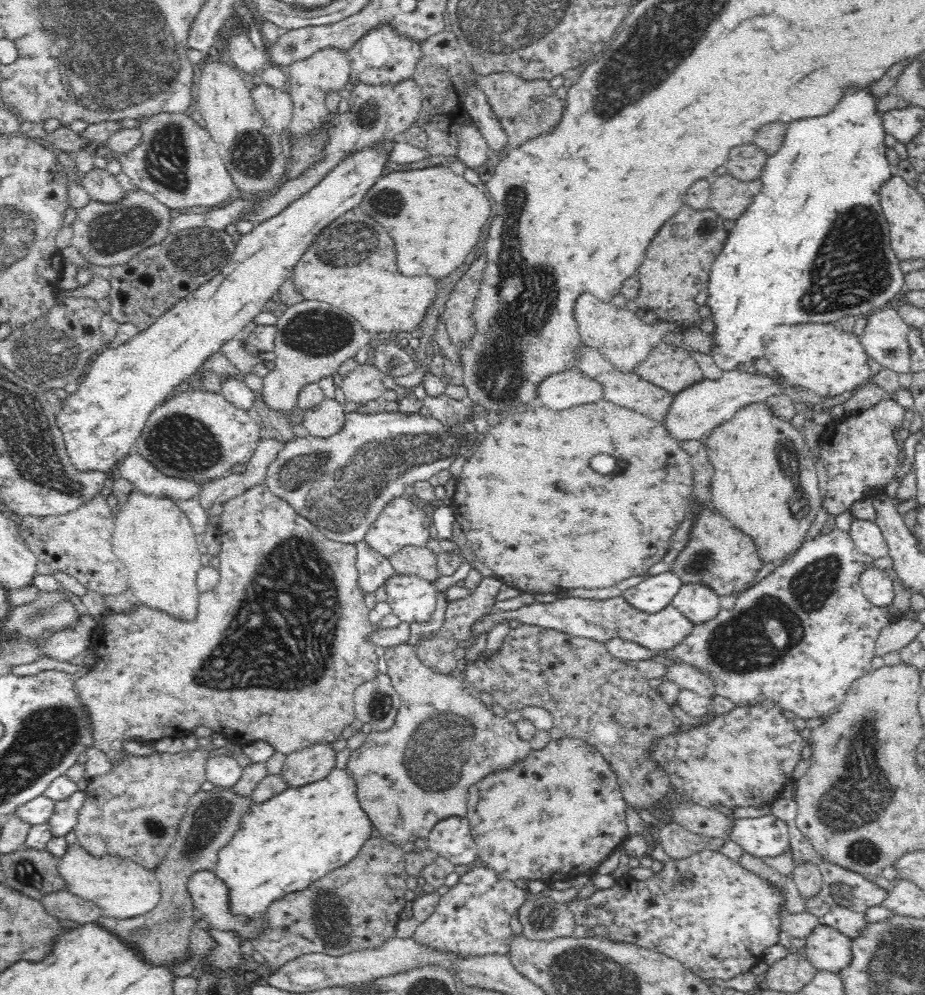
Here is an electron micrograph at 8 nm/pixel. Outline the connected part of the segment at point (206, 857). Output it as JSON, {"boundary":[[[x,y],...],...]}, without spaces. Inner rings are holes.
{"boundary":[[[228,788],[196,791],[186,806],[175,841],[170,845],[164,862],[154,872],[161,887],[160,903],[143,916],[128,919],[104,916],[96,924],[109,934],[116,935],[126,947],[136,951],[142,961],[154,967],[171,968],[188,961],[191,930],[200,920],[192,895],[188,892],[188,882],[196,872],[215,871],[221,848],[230,842],[238,830],[242,814],[253,803],[251,797],[240,797]]]}

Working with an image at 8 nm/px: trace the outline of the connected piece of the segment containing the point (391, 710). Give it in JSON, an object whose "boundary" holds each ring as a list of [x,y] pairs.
{"boundary":[[[378,673],[373,681],[365,682],[354,691],[355,713],[368,731],[381,733],[396,720],[401,698],[388,674]]]}

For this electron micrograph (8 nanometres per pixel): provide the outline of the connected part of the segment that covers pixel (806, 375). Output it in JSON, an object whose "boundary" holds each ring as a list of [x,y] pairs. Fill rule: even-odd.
{"boundary":[[[784,324],[774,330],[774,338],[763,348],[763,356],[778,374],[796,386],[804,386],[824,396],[850,392],[871,377],[868,353],[861,337],[844,332],[834,324]]]}

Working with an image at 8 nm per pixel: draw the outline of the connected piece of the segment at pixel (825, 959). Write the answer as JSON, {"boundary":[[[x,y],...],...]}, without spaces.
{"boundary":[[[818,926],[806,939],[804,949],[818,971],[839,974],[852,962],[851,940],[830,926]]]}

